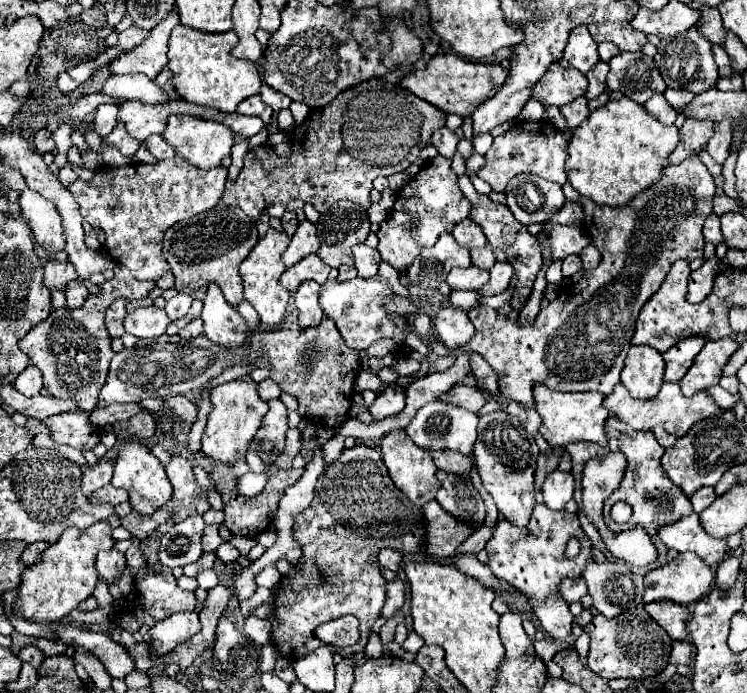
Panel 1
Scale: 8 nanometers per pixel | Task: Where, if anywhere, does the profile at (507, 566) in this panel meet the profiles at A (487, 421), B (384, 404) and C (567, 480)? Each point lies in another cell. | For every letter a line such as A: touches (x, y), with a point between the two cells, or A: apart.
A: touches (527, 522)
B: apart
C: touches (551, 508)

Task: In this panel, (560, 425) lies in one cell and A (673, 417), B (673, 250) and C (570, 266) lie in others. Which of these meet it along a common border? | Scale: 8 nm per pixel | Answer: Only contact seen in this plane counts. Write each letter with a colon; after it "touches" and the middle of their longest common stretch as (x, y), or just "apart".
A: touches (605, 406)
B: touches (561, 391)
C: apart

